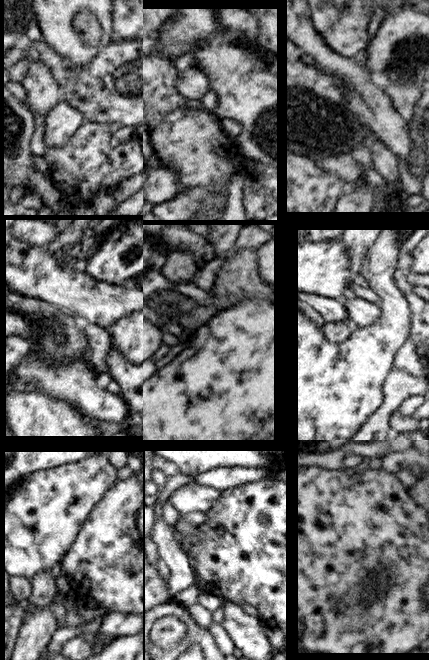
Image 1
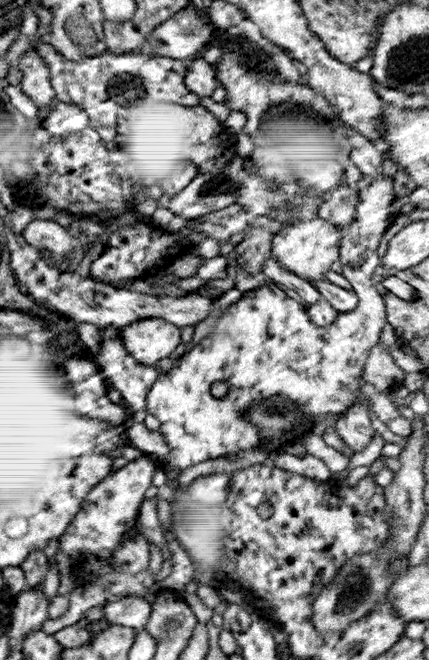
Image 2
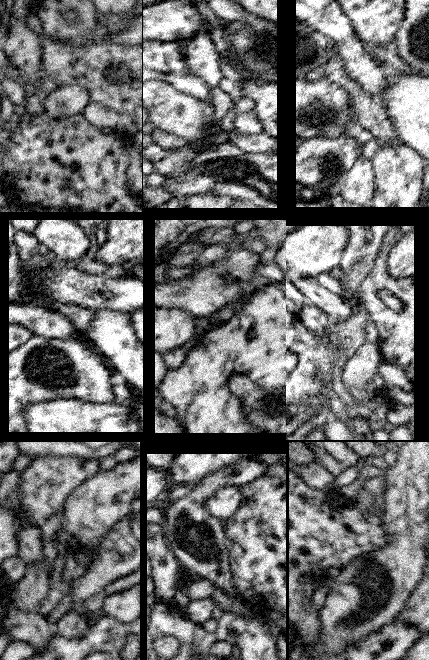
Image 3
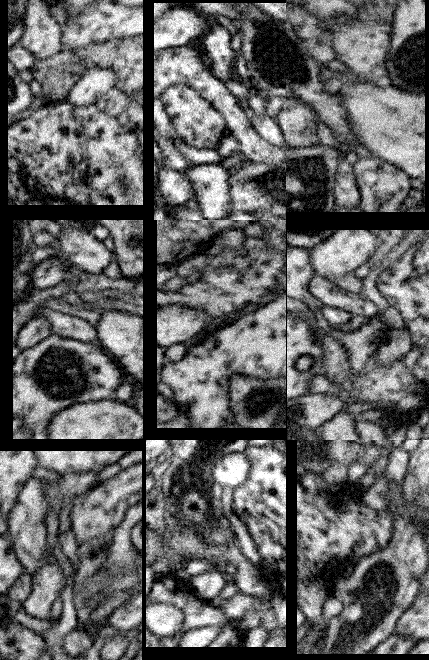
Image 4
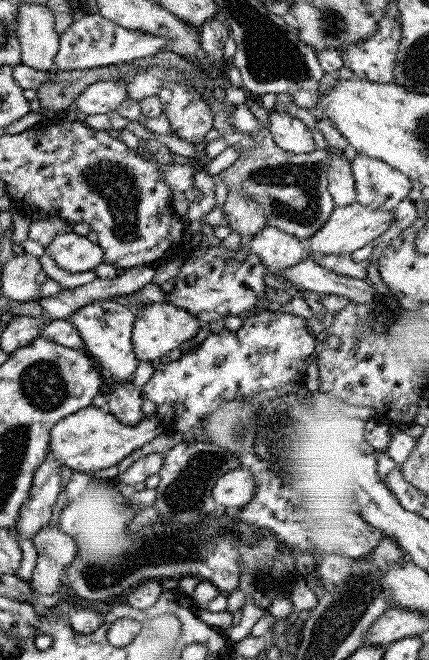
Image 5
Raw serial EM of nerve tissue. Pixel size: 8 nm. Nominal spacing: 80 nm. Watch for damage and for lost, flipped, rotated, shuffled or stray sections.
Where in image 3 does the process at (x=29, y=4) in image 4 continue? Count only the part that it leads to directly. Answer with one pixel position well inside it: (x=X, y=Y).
(x=22, y=47)

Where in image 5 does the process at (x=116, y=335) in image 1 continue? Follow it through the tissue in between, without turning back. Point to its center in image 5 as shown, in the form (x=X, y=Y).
(x=157, y=328)

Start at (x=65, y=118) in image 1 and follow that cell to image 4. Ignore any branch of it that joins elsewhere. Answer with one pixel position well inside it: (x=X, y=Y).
(x=94, y=83)

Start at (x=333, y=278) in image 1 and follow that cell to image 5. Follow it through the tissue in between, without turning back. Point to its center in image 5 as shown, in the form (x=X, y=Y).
(x=347, y=228)

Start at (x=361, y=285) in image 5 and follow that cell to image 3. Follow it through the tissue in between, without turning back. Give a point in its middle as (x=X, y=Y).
(x=337, y=307)

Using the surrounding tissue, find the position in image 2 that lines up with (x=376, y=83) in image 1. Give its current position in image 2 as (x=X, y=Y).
(x=373, y=90)

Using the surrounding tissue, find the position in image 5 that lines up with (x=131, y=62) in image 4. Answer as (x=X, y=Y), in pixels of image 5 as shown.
(x=129, y=85)

